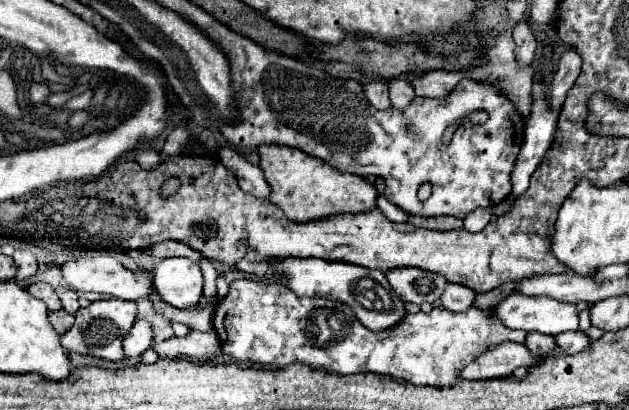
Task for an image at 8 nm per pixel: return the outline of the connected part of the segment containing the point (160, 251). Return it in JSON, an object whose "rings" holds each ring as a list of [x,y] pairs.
{"rings":[[[174,240],[160,242],[158,246],[150,248],[150,252],[152,252],[152,256],[156,256],[156,258],[168,258],[168,256],[186,256],[186,258],[190,258],[190,260],[194,260],[194,262],[202,262],[202,260],[204,260],[204,256],[202,256],[198,250],[194,250],[194,248],[186,246],[186,244],[174,242]]]}

